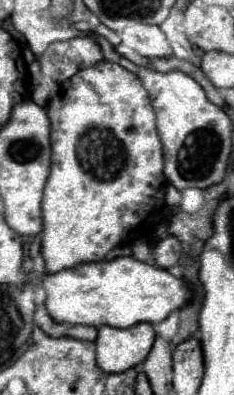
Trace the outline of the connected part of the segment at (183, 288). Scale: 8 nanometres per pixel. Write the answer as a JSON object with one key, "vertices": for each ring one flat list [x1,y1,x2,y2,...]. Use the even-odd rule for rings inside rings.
{"vertices":[[116,257,102,263,82,263,54,275,44,275,48,293,46,309,56,323,72,325,110,325,132,327,136,323,160,323,172,311,192,299,192,287,186,279,170,275,166,269,138,261,134,257]]}

